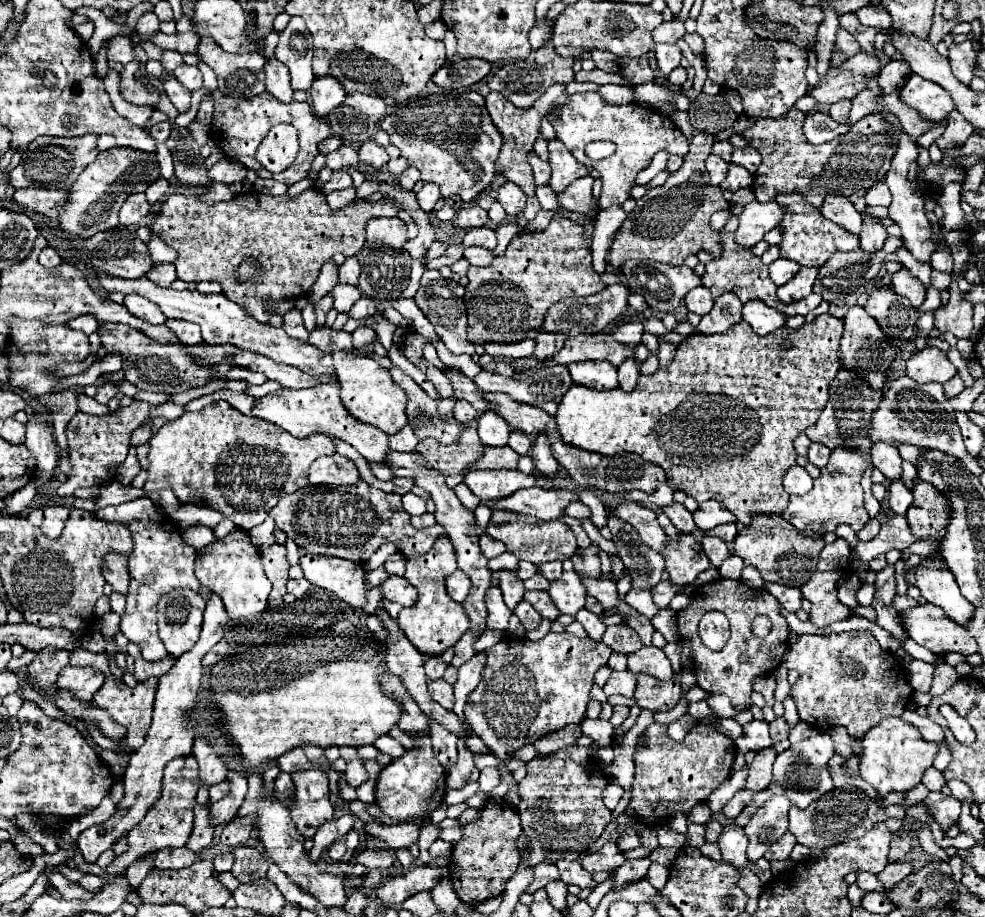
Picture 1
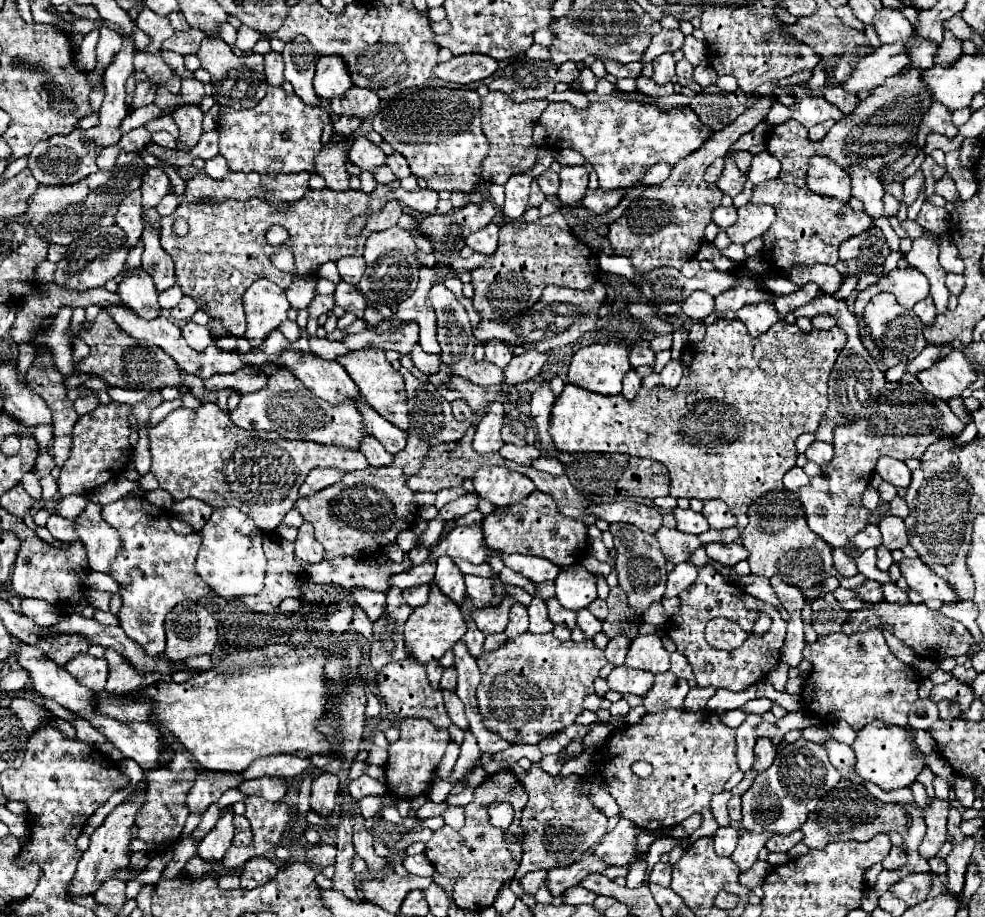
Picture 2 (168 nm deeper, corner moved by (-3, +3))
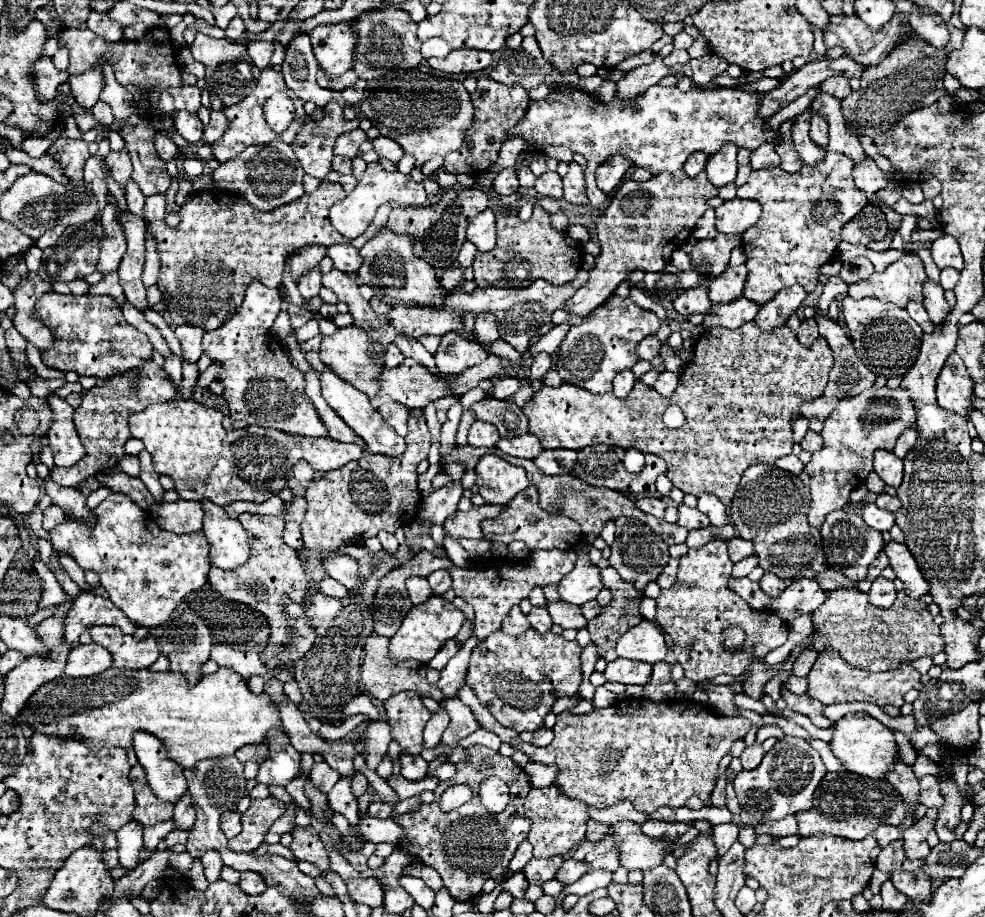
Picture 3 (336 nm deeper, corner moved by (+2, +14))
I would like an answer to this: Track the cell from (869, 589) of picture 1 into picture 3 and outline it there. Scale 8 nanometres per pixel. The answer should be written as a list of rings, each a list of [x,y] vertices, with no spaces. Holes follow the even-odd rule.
[[[800,577],[780,597],[772,599],[772,611],[784,621],[792,621],[798,615],[810,615],[824,603],[826,591],[822,591],[814,579]]]

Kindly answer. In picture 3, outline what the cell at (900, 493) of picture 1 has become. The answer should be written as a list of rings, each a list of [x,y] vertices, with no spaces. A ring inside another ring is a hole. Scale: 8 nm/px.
[[[880,493],[878,499],[876,499],[876,505],[880,509],[886,509],[890,513],[896,513],[900,509],[900,499],[898,497],[892,497],[892,495],[886,495],[886,493]]]

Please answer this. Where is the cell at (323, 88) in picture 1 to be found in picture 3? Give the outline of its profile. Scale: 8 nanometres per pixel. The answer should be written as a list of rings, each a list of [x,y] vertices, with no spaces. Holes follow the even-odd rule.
[[[348,23],[318,25],[310,31],[310,39],[316,61],[326,73],[342,75],[352,69],[352,55],[358,33]]]

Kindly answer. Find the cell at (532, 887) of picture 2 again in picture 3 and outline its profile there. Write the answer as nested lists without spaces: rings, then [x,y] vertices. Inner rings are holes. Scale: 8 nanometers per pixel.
[[[520,871],[510,875],[504,883],[500,883],[500,889],[510,893],[514,899],[522,899],[526,887],[528,887],[528,881],[524,881],[524,873],[520,873]]]

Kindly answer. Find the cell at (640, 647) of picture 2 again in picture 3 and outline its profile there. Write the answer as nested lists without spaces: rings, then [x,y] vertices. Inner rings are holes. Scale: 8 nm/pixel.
[[[640,621],[636,627],[626,631],[616,643],[618,657],[638,659],[638,661],[664,661],[666,643],[662,629],[652,621]]]

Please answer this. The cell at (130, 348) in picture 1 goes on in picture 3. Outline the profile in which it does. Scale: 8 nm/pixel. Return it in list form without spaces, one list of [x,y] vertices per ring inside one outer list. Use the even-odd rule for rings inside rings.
[[[50,291],[42,295],[34,305],[34,317],[42,321],[54,335],[54,345],[44,349],[42,361],[44,365],[60,371],[76,371],[78,375],[108,379],[114,377],[126,369],[134,369],[136,365],[142,365],[152,355],[152,343],[144,333],[140,333],[136,327],[132,327],[124,317],[122,311],[116,307],[114,299],[108,295],[60,295],[56,291]]]

